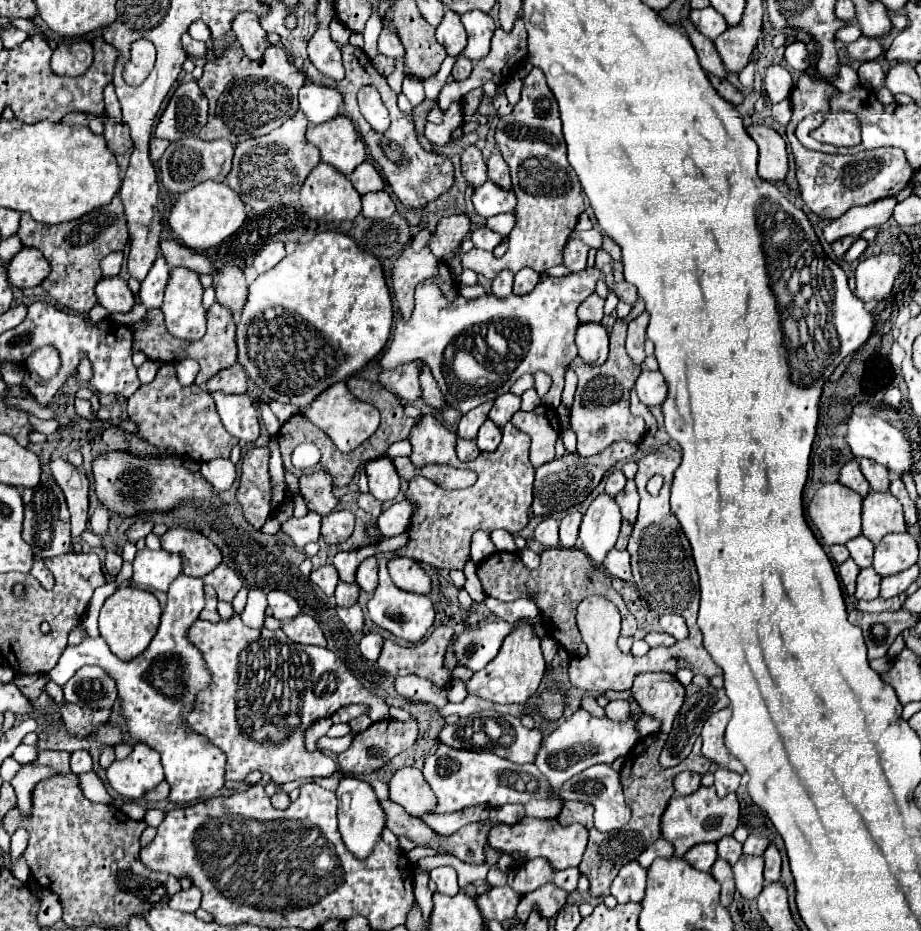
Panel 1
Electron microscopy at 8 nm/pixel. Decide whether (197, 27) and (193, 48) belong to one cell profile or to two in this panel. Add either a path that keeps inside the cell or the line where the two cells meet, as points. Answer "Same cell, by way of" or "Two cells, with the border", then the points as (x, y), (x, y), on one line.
Two cells, with the border (188, 31), (188, 34), (190, 34), (190, 36), (194, 40), (208, 43)

